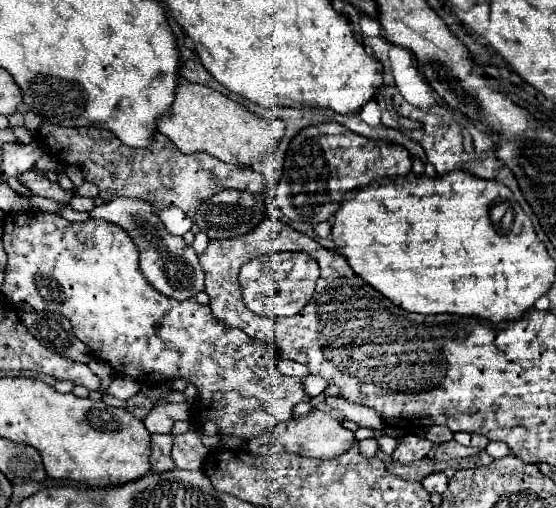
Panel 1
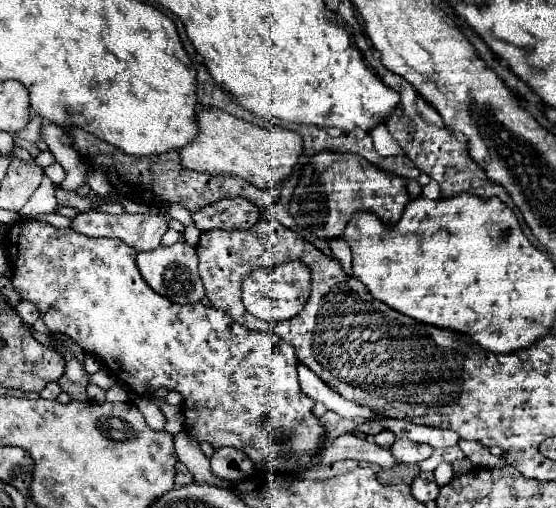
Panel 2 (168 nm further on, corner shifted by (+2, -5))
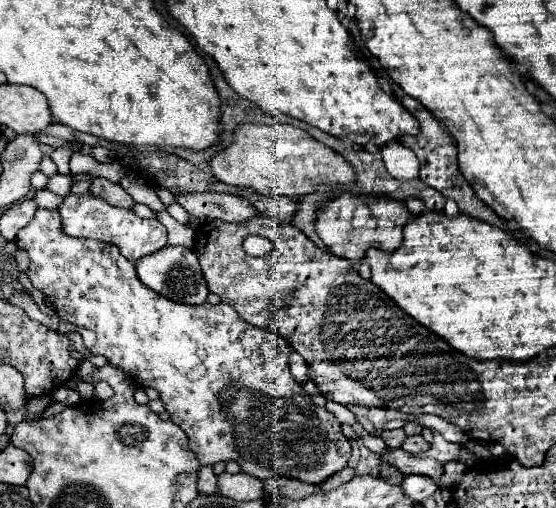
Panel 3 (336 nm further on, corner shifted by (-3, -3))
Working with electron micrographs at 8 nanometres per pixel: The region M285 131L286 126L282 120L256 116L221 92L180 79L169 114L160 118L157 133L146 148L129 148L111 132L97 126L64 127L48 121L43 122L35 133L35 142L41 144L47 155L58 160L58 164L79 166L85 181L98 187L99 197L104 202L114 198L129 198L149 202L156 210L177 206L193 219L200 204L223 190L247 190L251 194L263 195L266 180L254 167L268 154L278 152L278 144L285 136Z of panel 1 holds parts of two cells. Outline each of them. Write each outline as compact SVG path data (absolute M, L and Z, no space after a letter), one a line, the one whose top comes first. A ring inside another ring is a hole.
M180 79L169 114L158 122L157 131L169 138L180 152L204 152L222 162L256 167L268 154L278 152L286 126L279 119L265 119L249 112L242 104L221 92Z
M45 121L41 124L41 128L35 133L35 136L35 142L41 144L47 155L50 155L54 160L58 160L58 164L65 166L75 164L75 166L79 166L82 173L84 173L85 181L92 182L98 187L99 197L104 202L109 202L114 198L129 198L149 202L156 210L177 206L184 211L186 216L193 219L200 204L210 200L218 192L233 189L247 190L251 194L263 195L266 188L264 176L256 168L228 164L204 152L186 155L180 152L173 142L168 137L163 136L160 131L155 133L152 143L143 149L129 148L119 142L118 138L113 136L111 132L97 128L97 126L64 127Z

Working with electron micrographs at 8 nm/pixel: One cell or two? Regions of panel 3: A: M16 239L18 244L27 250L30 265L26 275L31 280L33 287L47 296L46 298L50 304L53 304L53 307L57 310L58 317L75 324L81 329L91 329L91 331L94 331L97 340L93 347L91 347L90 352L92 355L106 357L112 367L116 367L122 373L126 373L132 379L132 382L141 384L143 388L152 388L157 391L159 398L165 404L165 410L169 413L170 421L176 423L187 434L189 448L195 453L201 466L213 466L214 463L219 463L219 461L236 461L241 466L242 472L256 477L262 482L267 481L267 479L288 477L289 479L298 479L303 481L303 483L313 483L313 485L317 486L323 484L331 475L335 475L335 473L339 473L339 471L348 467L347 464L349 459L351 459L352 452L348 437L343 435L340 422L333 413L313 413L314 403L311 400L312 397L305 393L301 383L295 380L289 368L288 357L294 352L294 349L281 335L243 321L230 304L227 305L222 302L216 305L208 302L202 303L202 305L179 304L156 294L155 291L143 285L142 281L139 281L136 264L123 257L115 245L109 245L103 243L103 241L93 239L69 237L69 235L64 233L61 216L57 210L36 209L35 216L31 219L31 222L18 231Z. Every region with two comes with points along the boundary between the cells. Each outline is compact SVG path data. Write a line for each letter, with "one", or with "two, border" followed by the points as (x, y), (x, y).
A: one

